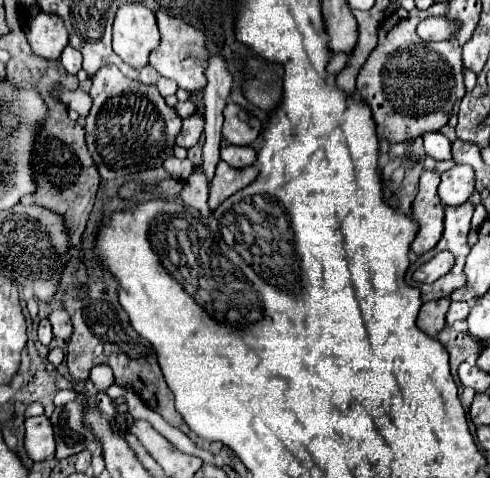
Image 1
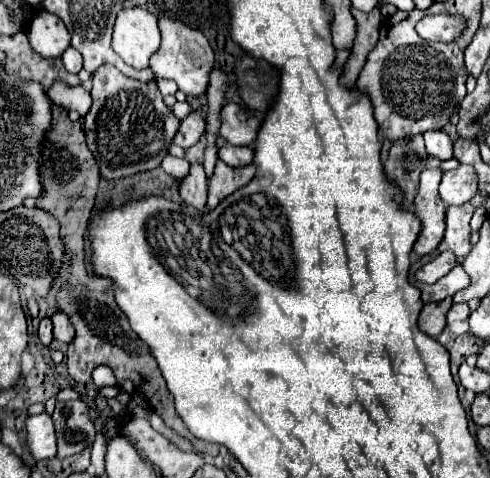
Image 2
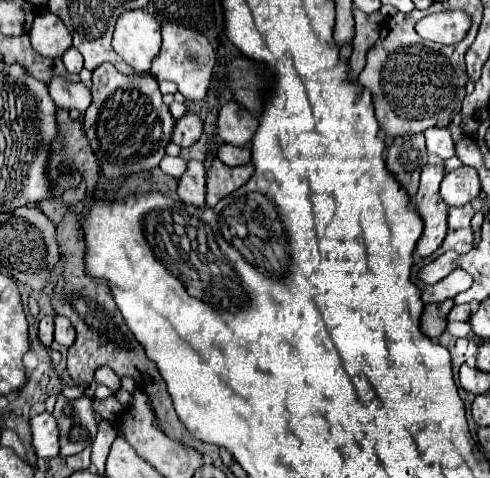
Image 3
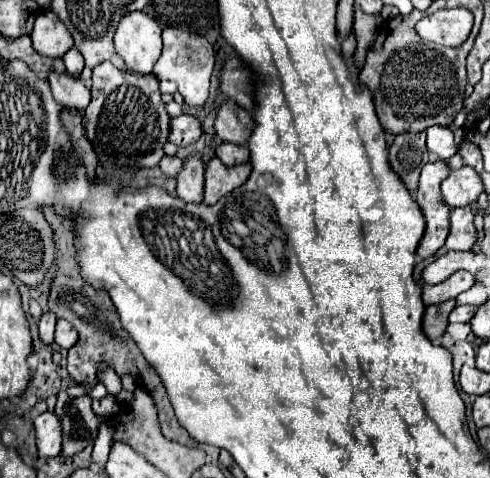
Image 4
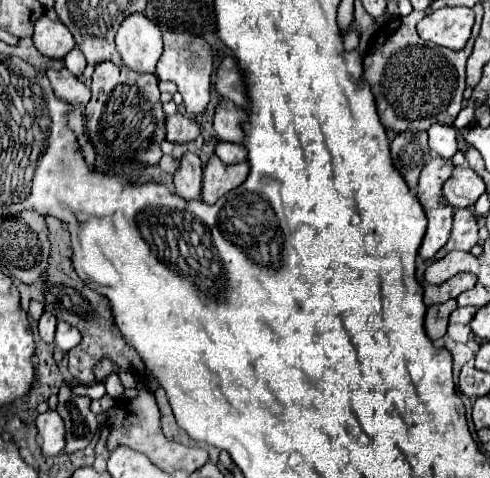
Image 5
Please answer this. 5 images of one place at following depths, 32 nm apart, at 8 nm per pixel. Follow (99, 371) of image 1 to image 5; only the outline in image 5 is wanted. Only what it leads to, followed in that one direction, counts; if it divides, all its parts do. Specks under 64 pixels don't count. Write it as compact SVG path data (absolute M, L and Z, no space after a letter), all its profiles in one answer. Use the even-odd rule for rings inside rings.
M110 372L110 376L104 380L104 386L106 386L106 392L108 392L110 396L114 396L114 398L118 398L118 396L124 392L118 374L114 374L114 372Z

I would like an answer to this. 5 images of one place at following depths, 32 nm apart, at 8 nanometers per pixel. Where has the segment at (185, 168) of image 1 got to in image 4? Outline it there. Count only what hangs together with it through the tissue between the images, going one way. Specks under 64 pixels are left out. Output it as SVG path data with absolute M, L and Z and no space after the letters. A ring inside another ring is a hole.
M164 155L164 158L160 160L160 170L168 176L176 176L180 174L180 168L184 168L184 160L176 158L176 156Z

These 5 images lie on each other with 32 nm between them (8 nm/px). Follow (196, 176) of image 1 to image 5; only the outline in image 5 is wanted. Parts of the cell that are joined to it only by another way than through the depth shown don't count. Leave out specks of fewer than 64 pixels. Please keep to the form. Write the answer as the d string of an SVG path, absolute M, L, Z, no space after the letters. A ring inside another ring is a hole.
M186 154L180 160L180 168L174 174L176 194L184 200L202 198L202 162L196 154Z

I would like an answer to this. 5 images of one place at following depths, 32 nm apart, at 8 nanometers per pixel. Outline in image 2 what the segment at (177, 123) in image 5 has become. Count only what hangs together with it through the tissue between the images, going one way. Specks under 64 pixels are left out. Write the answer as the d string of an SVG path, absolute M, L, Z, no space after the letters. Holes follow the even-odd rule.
M192 112L188 118L184 118L180 122L180 130L174 136L174 144L182 146L186 150L186 148L194 146L200 140L200 136L204 134L204 130L206 130L204 118L198 112Z

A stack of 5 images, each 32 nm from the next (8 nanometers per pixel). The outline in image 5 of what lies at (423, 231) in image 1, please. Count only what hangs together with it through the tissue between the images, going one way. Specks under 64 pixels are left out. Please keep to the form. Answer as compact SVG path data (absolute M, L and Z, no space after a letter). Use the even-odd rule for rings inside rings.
M436 158L422 168L418 194L416 194L418 202L424 208L424 214L428 218L428 230L426 230L426 236L418 250L418 256L422 260L432 258L450 238L454 208L444 200L442 184L444 184L444 180L450 178L452 170L454 170L452 162L444 160L444 158Z

